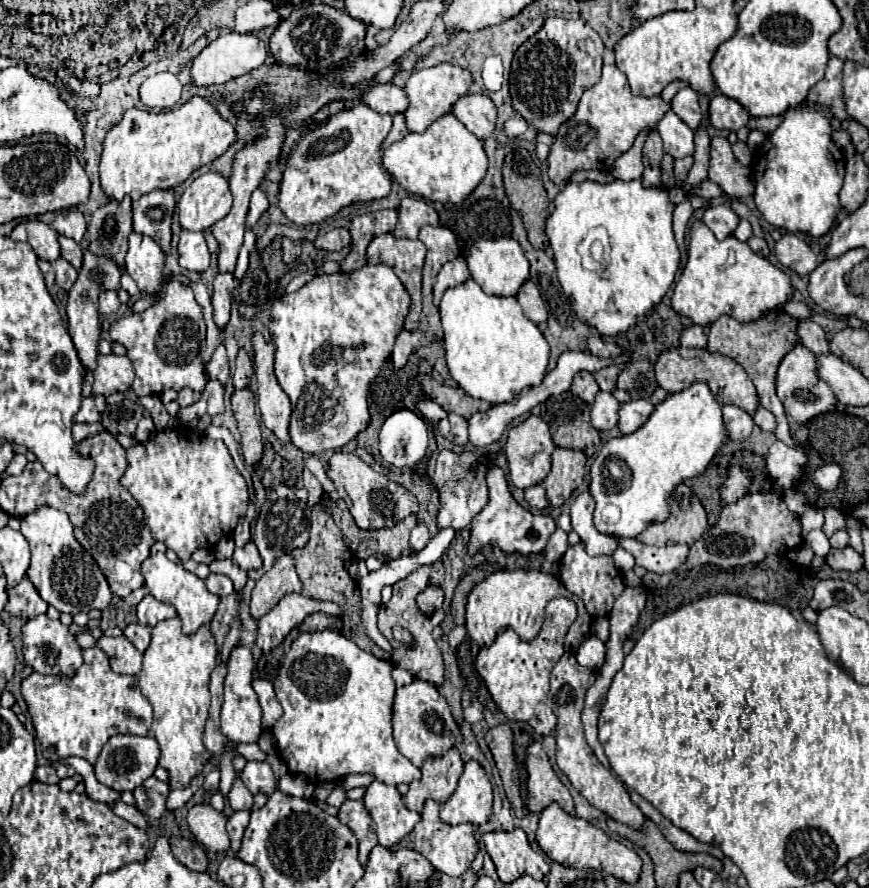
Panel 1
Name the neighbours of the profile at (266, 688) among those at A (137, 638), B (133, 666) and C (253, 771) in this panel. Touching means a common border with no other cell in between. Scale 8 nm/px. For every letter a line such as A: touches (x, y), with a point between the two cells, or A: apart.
A: apart
B: apart
C: apart

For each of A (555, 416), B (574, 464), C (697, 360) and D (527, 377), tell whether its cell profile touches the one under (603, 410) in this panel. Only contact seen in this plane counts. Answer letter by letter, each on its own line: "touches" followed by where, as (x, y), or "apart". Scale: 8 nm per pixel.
A: touches (590, 419)
B: apart
C: apart
D: apart

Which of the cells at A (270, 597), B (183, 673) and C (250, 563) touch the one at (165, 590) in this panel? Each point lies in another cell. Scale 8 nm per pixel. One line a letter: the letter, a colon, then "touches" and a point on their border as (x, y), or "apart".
A: apart
B: touches (190, 633)
C: apart

